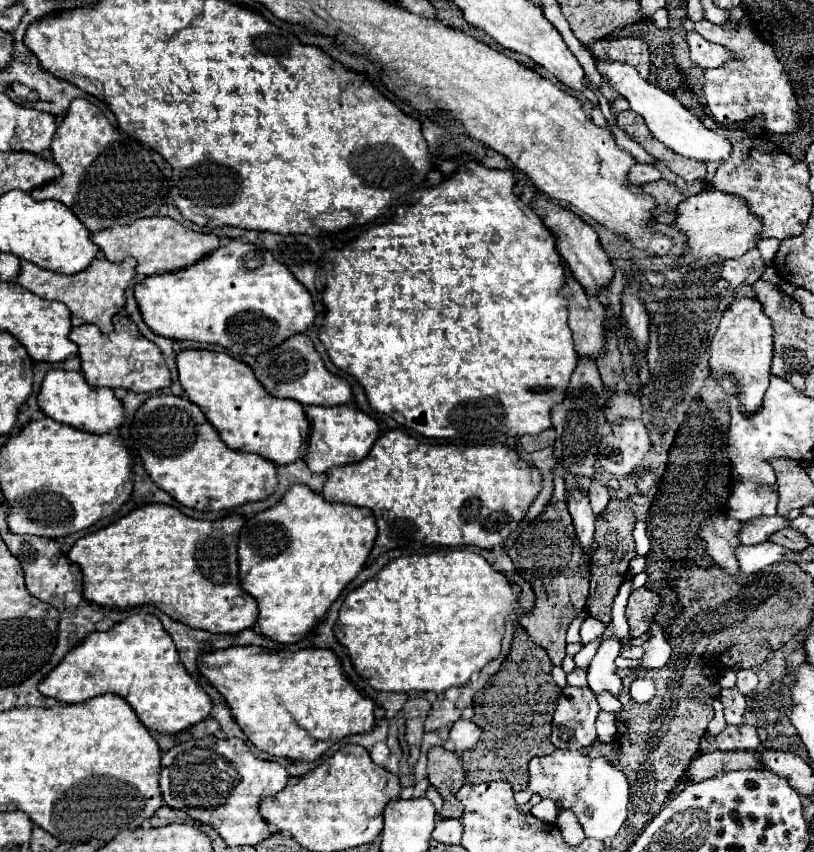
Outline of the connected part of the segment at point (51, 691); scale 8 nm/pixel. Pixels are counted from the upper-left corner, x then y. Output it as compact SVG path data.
M138 612L114 624L106 632L88 634L54 666L38 684L44 696L64 704L86 702L102 694L122 696L138 720L154 732L178 734L208 718L212 702L208 694L188 676L172 638L154 614Z

